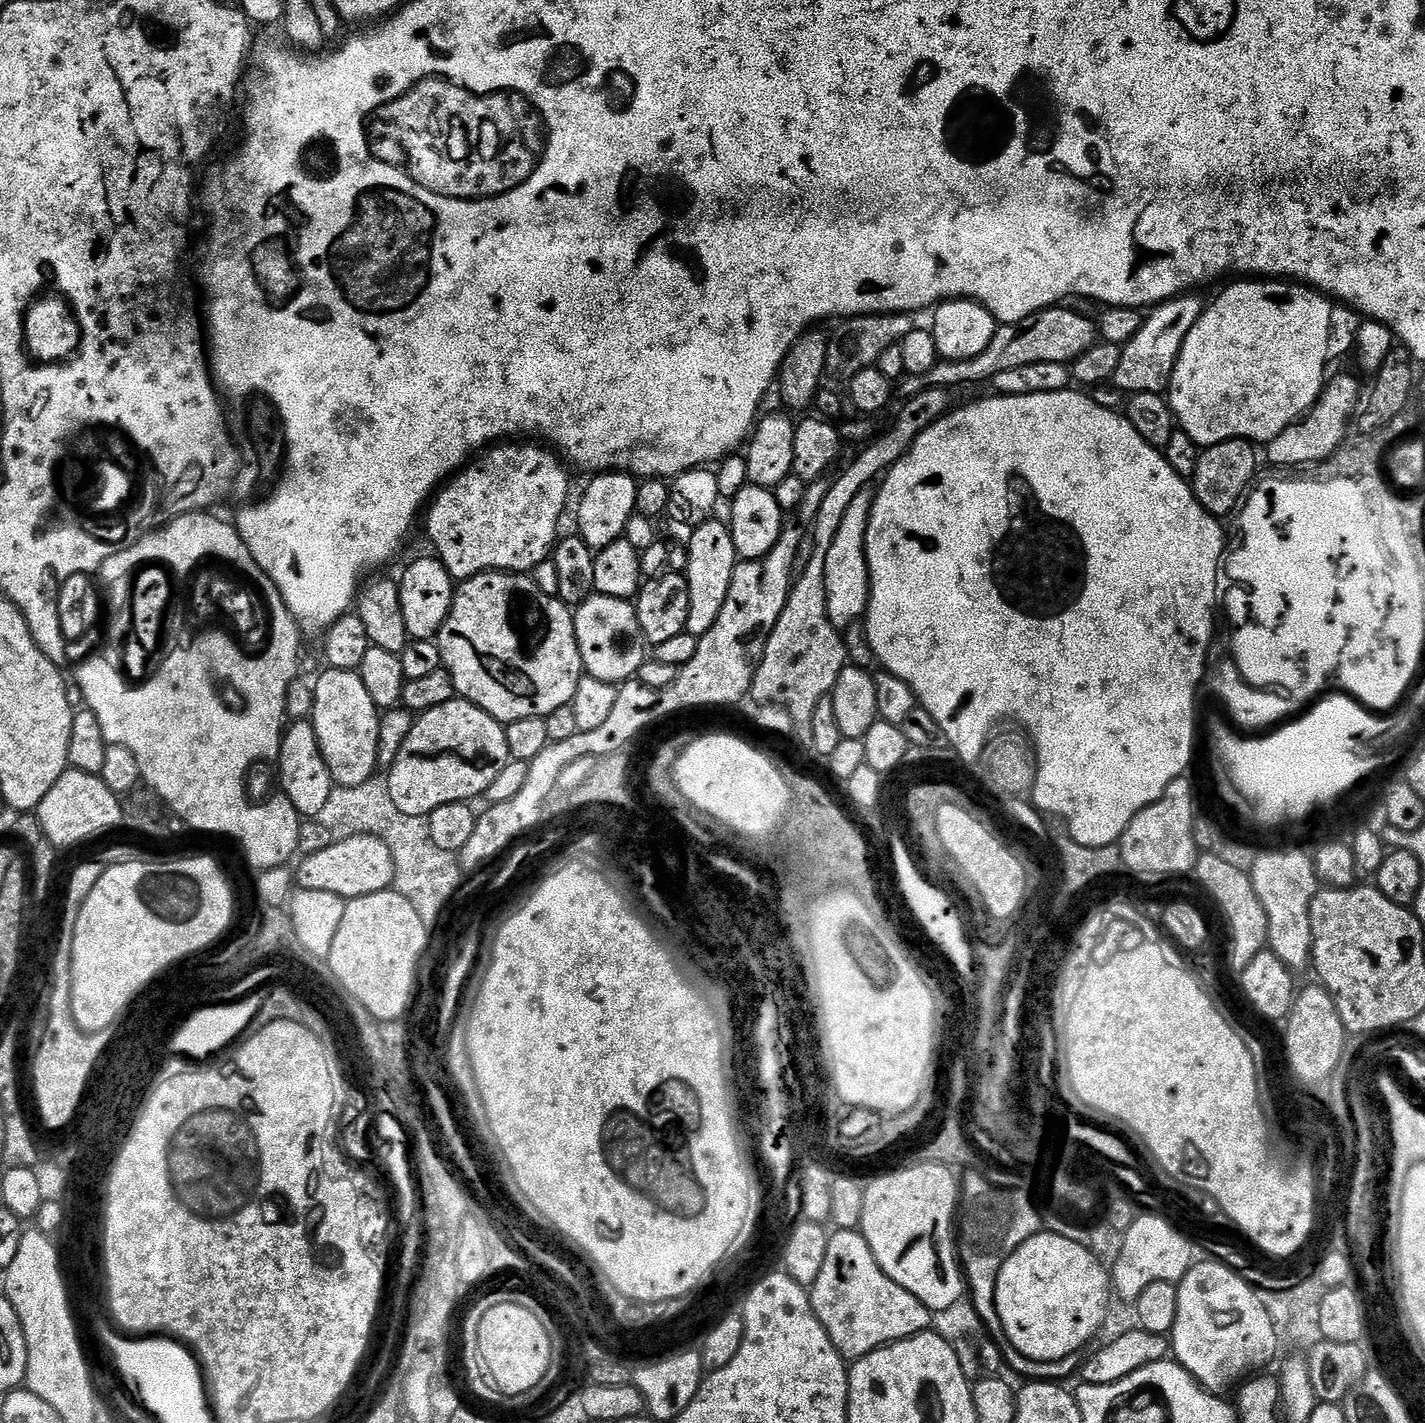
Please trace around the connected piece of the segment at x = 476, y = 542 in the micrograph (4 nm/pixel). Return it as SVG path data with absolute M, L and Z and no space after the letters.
M500 442L497 443L495 446L489 447L487 450L481 451L479 455L477 455L475 459L471 461L471 463L461 468L459 472L455 473L455 475L453 475L451 479L449 479L447 483L445 483L443 487L441 487L439 491L437 491L435 495L433 495L430 503L427 505L426 508L426 516L428 512L428 540L430 543L433 544L434 547L436 547L435 555L438 557L440 561L442 561L442 563L444 563L444 565L446 566L446 570L449 572L449 574L452 575L453 581L463 582L470 579L472 576L477 576L478 574L482 574L483 572L514 572L517 574L528 574L531 573L532 569L537 568L537 566L540 563L542 563L543 560L549 559L549 557L551 557L552 555L552 549L556 547L556 541L558 539L558 533L556 533L556 531L558 531L560 528L560 519L562 519L564 516L564 507L566 507L568 504L568 472L567 471L569 472L569 469L566 467L565 461L561 459L561 457L557 455L555 451L549 450L547 447L541 446L539 443Z

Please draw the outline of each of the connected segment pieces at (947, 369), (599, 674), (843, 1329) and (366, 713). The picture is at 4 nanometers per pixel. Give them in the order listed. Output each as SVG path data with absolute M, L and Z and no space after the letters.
M1068 306L1044 308L1032 316L1022 316L1013 324L1000 324L994 338L990 338L990 346L986 346L982 354L969 360L940 360L923 376L905 375L898 384L899 394L901 392L901 397L907 398L918 394L923 388L956 390L959 384L980 384L1003 372L1012 372L1015 368L1032 368L1035 364L1071 365L1073 360L1097 343L1098 335L1091 319L1087 320L1064 307Z
M593 594L574 612L578 650L582 654L584 671L603 683L619 686L635 677L646 659L646 641L638 626L636 605L632 600Z
M836 1230L829 1235L826 1262L822 1262L822 1274L810 1286L810 1295L818 1322L848 1362L933 1327L933 1312L886 1275L858 1230Z
M328 668L317 678L310 719L335 787L362 786L362 782L377 775L381 715L381 709L377 708L374 698L370 698L359 671Z

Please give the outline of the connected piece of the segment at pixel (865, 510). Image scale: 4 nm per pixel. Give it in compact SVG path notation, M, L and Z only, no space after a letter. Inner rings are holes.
M865 490L850 502L850 510L846 510L846 518L842 518L842 526L834 534L834 542L826 554L826 602L828 603L828 618L837 628L847 629L847 624L852 624L856 619L863 617L868 610L868 593L870 591L870 577L868 575L868 563L864 554L864 538L866 526L872 509L873 493Z

